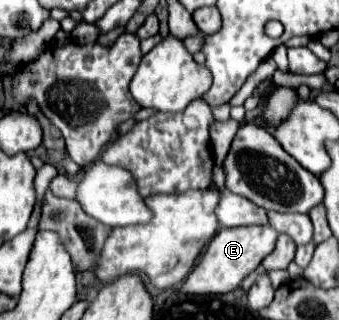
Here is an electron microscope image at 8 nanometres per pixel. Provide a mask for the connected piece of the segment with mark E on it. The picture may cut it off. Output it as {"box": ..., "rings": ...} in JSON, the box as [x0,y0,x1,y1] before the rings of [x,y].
{"box":[181,224,277,294],"rings":[[[265,224],[265,226],[239,226],[231,230],[219,230],[215,238],[211,240],[205,256],[199,260],[193,268],[193,272],[187,276],[187,280],[181,286],[181,292],[187,294],[225,294],[233,292],[245,276],[249,276],[265,256],[269,256],[277,244],[277,232]]]}

